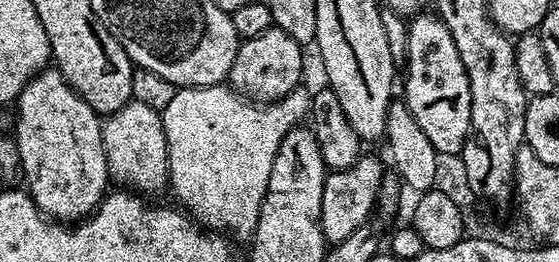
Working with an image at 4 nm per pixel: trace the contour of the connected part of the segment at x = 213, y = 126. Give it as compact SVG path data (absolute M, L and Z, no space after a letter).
M225 83L199 88L179 87L172 94L172 102L168 102L161 113L170 167L168 188L179 200L175 201L201 227L231 237L239 236L243 242L253 237L260 206L268 190L268 174L272 174L272 162L276 162L276 150L280 150L280 142L284 142L290 129L299 127L307 119L311 93L304 89L299 86L277 102L258 103L238 95Z

